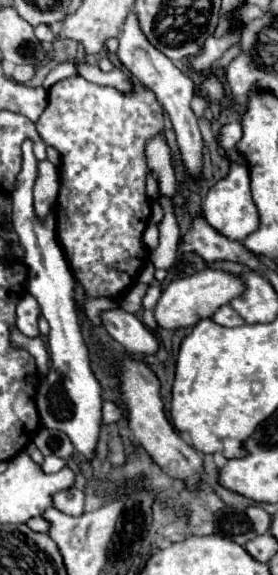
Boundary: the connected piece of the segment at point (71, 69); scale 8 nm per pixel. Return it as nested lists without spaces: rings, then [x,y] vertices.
[[[63,62],[58,64],[54,70],[51,70],[49,74],[46,76],[43,87],[48,90],[54,83],[59,80],[68,78],[77,73],[76,67],[74,64],[69,62]]]

